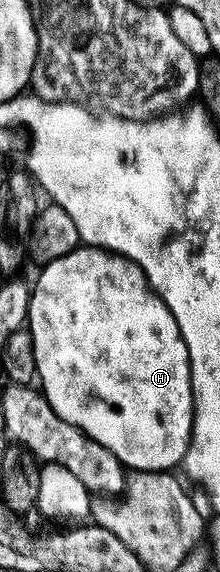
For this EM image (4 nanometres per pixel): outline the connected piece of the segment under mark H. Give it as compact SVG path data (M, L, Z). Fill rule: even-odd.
M79 245L73 251L56 257L51 263L41 268L42 272L32 283L30 292L30 312L28 328L34 346L35 369L40 390L46 396L48 405L56 409L56 413L70 428L75 427L87 435L92 441L104 445L108 453L116 456L123 468L130 471L170 471L181 464L190 444L190 434L194 424L194 398L192 397L192 381L190 380L190 358L188 345L180 333L180 325L176 325L176 317L168 309L165 301L150 285L150 280L141 266L133 263L133 258L117 251L107 251L105 247Z

